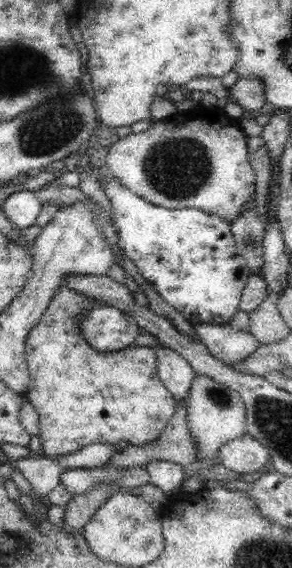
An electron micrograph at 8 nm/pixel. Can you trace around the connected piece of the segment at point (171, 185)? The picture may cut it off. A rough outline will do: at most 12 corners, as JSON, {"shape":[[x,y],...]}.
{"shape":[[215,109],[112,145],[131,193],[230,223],[255,195],[247,137]]}

